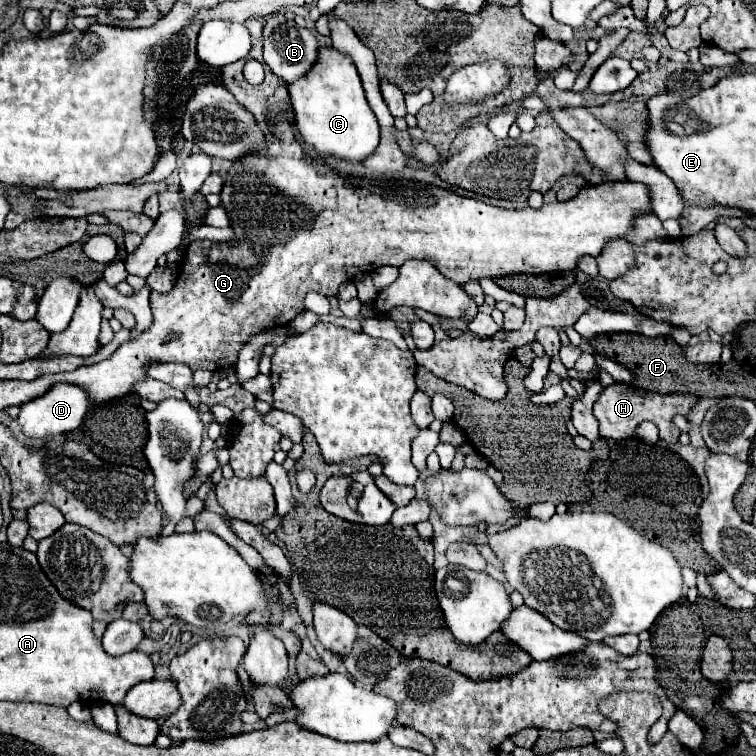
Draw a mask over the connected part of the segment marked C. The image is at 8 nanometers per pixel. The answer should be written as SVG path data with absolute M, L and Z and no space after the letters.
M320 49L320 63L312 73L288 87L296 127L308 147L322 157L338 157L358 165L370 157L380 143L380 125L372 113L358 71L350 57L336 49Z

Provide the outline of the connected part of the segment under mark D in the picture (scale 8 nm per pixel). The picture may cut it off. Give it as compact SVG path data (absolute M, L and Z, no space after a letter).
M62 383L62 385L56 385L54 389L50 389L40 399L34 399L32 403L24 403L24 407L20 407L18 425L26 437L38 437L38 439L54 437L54 435L74 431L82 423L82 417L86 411L88 411L86 391L82 387Z

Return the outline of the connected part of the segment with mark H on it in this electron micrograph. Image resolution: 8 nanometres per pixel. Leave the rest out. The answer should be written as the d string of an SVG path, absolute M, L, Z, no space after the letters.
M614 383L606 387L598 401L594 403L594 417L600 421L600 435L610 437L610 439L628 439L634 435L634 429L642 421L652 421L660 429L660 439L676 443L680 431L672 425L674 415L686 415L692 405L696 403L694 395L662 395L662 393L652 393L652 391L642 391L632 385L622 385Z

